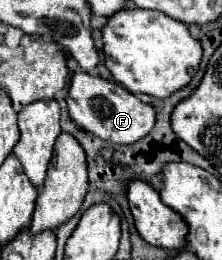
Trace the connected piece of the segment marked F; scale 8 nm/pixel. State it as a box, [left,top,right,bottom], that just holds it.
[66,72,156,144]

